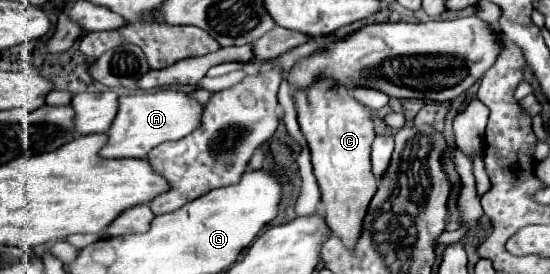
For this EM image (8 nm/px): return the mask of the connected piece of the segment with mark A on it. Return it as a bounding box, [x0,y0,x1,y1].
[101,89,203,159]

